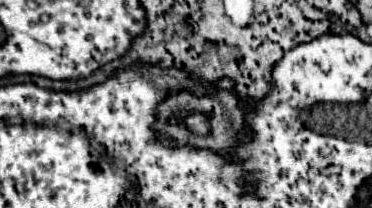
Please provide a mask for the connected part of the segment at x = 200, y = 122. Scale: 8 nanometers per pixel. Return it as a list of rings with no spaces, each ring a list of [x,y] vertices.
[[[200,113],[190,115],[188,119],[184,119],[184,123],[186,123],[186,127],[188,127],[188,129],[198,131],[200,135],[206,135],[206,133],[208,133],[208,121],[206,121],[206,117],[204,117],[204,115],[200,115]]]

